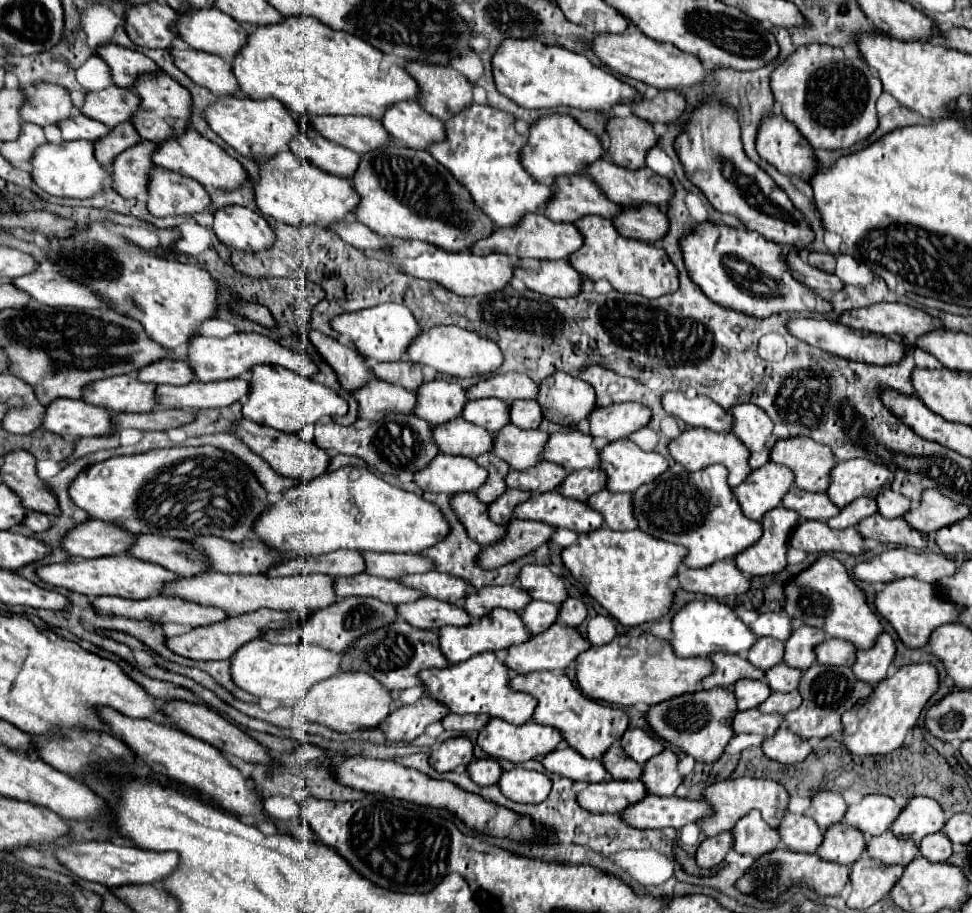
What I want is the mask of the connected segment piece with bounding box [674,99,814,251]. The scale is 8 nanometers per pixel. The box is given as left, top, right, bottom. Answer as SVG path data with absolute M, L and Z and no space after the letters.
M716 99L694 109L690 121L678 133L674 149L686 177L720 213L738 217L746 229L756 231L778 245L792 245L802 251L802 247L812 241L814 235L804 215L790 203L788 195L774 183L774 179L746 157L740 137L738 113L728 103L720 103Z

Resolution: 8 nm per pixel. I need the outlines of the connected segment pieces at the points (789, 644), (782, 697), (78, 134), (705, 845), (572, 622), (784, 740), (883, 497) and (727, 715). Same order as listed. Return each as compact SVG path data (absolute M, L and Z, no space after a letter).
M802 625L794 629L792 637L786 641L786 655L784 663L796 669L808 669L810 665L816 663L816 645L824 643L824 631L816 627Z
M798 691L792 693L772 693L758 709L762 713L778 713L778 715L786 715L792 709L798 709L802 705L802 697Z
M78 113L76 117L70 117L68 121L60 121L58 129L60 129L64 141L72 141L72 139L96 141L96 139L104 137L110 131L104 123L94 121L90 117L84 117L82 113Z
M722 833L718 837L708 837L706 841L702 841L696 851L698 865L706 869L720 865L730 851L730 843L732 843L732 833Z
M568 599L560 605L558 621L564 623L564 625L570 625L570 627L580 627L584 623L586 615L588 615L588 607L582 601Z
M780 729L774 737L766 739L762 743L762 751L766 757L778 761L778 763L800 763L812 753L810 741L804 741L796 733L788 729Z
M886 489L884 493L880 493L876 497L878 501L878 511L882 517L886 519L896 519L896 517L904 517L910 509L910 499L900 495L900 493L894 493L892 489Z
M716 687L710 691L698 691L692 695L652 705L646 713L646 719L660 739L666 739L668 743L680 747L684 753L692 755L700 763L714 763L722 757L728 741L734 737L732 717L736 715L736 711L738 707L734 693Z

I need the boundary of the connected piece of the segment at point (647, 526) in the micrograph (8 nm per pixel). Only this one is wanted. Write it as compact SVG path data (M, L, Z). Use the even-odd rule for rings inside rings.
M710 465L696 473L680 467L668 469L660 481L642 485L634 493L634 515L642 531L662 541L684 545L688 549L684 565L692 569L704 569L716 561L732 559L762 537L760 523L750 521L742 513L728 487L728 469L722 465Z

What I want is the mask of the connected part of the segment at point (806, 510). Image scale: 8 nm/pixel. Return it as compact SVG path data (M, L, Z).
M792 487L788 491L782 505L796 511L804 521L828 521L830 517L836 517L836 513L840 513L840 509L828 499L826 493L808 493L798 487Z

